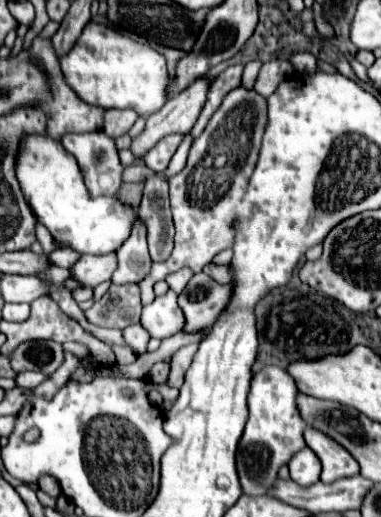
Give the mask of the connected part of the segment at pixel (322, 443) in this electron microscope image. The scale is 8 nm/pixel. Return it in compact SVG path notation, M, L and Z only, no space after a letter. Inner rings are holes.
M306 428L304 438L306 438L308 448L312 448L316 452L316 456L322 460L320 482L332 484L338 478L356 476L360 472L360 466L352 458L352 454L346 448L342 448L338 442L334 442L332 438L328 438L326 434L322 434L314 428Z

